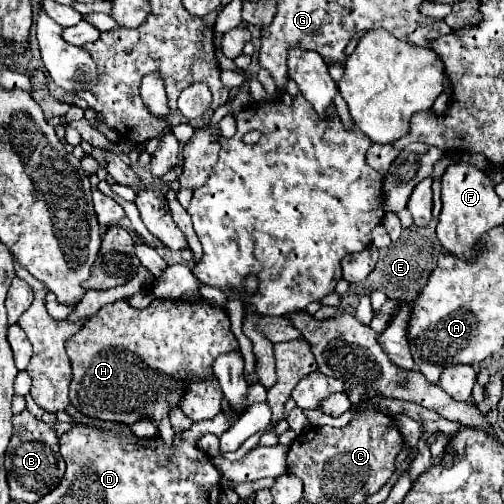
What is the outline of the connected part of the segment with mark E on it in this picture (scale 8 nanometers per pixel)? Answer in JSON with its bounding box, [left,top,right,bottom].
[338,221,442,315]

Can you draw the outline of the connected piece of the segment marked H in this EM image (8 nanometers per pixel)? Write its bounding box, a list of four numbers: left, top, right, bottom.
[66,299,238,423]

